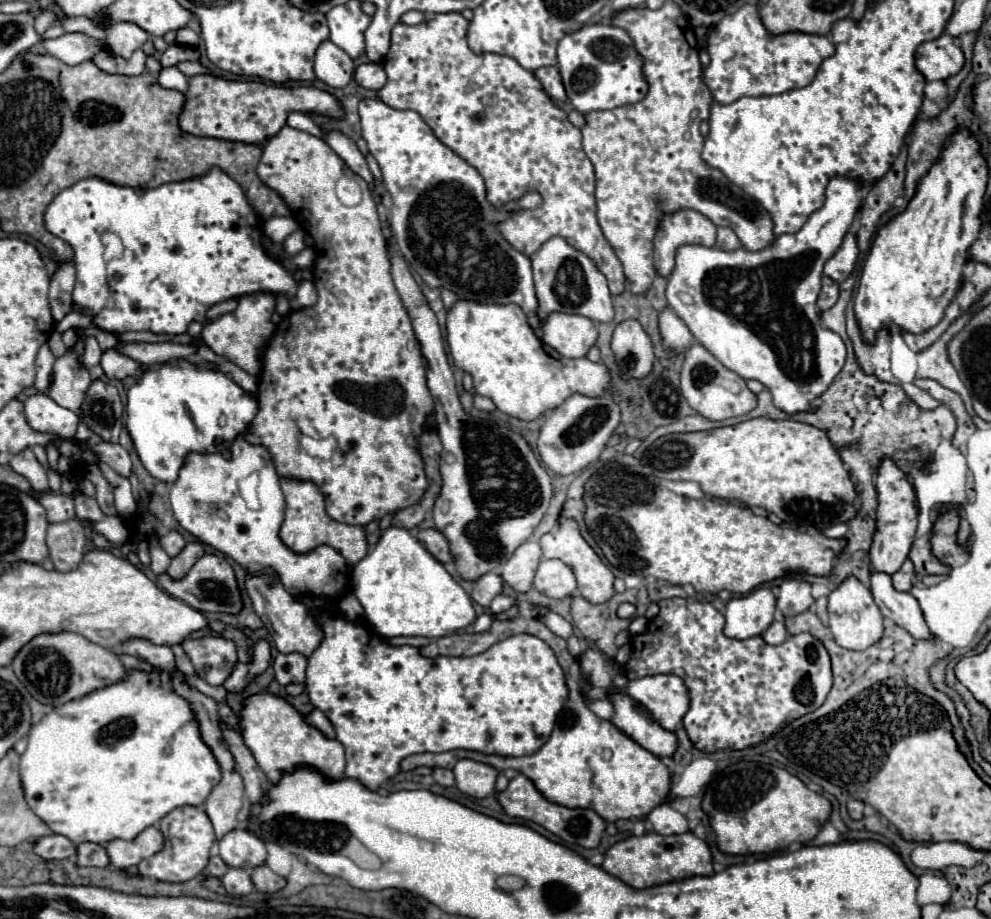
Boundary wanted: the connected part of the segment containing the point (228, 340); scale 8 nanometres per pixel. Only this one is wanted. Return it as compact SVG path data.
M257 292L257 294L253 294L253 298L251 298L251 294L243 296L239 300L239 306L235 312L223 314L223 316L211 320L209 324L205 322L201 338L215 354L229 358L233 364L237 364L245 372L257 376L259 374L259 350L263 350L263 346L267 344L267 338L275 330L275 324L271 322L273 310L275 310L275 296L273 294Z

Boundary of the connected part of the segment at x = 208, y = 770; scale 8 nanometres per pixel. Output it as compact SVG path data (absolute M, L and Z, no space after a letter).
M127 670L127 676L111 686L93 690L91 694L85 694L79 700L71 700L63 706L57 706L51 714L43 716L41 722L37 722L29 734L29 744L27 750L21 754L21 762L19 762L19 772L21 772L21 784L25 790L25 800L31 806L31 810L55 832L55 834L63 834L67 836L71 842L81 844L81 842L95 842L95 844L107 844L109 840L115 838L123 838L123 840L133 840L139 832L143 832L147 826L153 826L155 822L159 822L163 816L167 816L171 810L179 808L179 806L203 806L207 796L211 794L211 790L219 784L221 778L221 770L219 770L219 762L215 760L215 756L211 754L211 748L203 742L201 734L199 734L199 722L191 710L191 704L175 694L173 690L167 690L161 686L161 678L159 678L159 670L151 670L151 672L143 672L143 670Z

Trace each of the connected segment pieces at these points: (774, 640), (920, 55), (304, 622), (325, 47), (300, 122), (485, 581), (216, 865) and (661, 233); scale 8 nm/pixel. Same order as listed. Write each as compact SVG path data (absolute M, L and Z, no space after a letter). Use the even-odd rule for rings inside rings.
M773 622L767 628L767 632L763 634L763 640L767 644L781 644L781 642L785 642L787 640L787 628L785 628L785 624L783 622Z
M943 32L937 40L923 42L915 52L915 66L925 76L927 82L947 80L957 74L965 64L961 48L955 44L953 36Z
M265 568L259 574L249 574L247 572L245 590L247 590L247 594L253 602L253 610L263 620L265 628L271 632L277 650L283 652L283 654L299 652L303 656L311 656L311 652L319 646L319 642L323 638L321 628L315 624L311 608L307 608L305 604L295 602L295 598L285 590L285 586L279 580L279 574L271 568Z
M325 40L315 54L315 74L321 82L331 88L343 88L351 82L355 74L355 64L347 52Z
M291 112L289 116L287 116L287 126L291 126L291 128L297 128L297 130L305 130L305 132L309 132L309 134L313 134L313 136L323 136L323 130L313 122L313 120L309 120L309 116L305 116L305 114L301 114L301 112Z
M487 572L479 580L475 580L471 598L473 598L473 602L477 602L481 606L489 606L493 596L497 596L501 592L503 592L503 580L501 580L501 576L495 574L495 572Z
M211 856L209 858L209 866L207 866L207 872L211 874L211 876L217 876L217 878L221 878L225 872L227 872L227 864L221 860L221 856Z
M681 208L677 212L661 214L655 244L655 268L661 276L669 276L675 264L675 250L681 244L713 246L716 242L717 227L701 212Z

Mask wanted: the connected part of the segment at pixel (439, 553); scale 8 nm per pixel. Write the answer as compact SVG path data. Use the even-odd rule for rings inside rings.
M435 528L431 530L419 530L417 538L427 546L427 550L443 564L451 564L453 562L453 554L449 552L449 542L447 538L443 538L443 534Z

